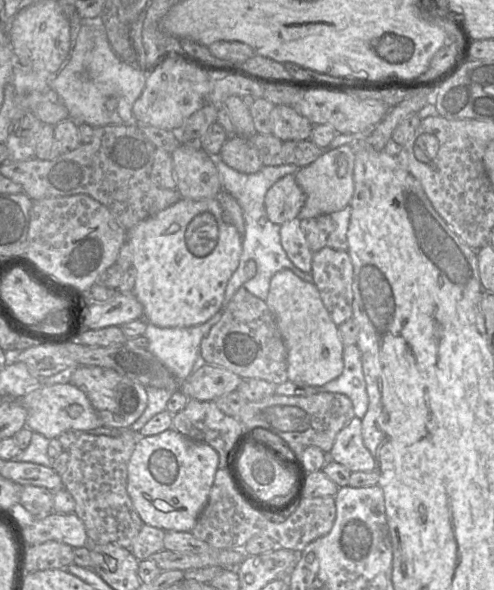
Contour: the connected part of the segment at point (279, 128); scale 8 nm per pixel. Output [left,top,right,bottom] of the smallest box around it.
[271,105,314,141]

